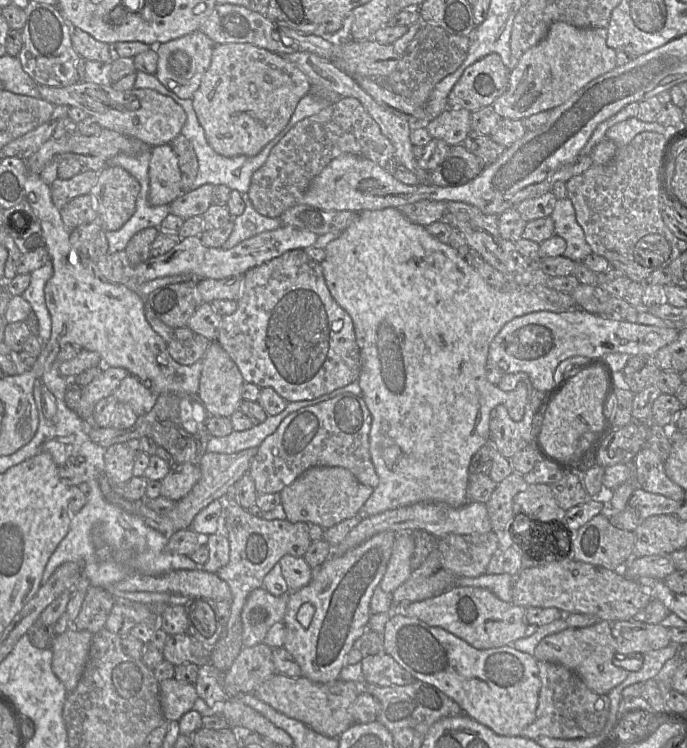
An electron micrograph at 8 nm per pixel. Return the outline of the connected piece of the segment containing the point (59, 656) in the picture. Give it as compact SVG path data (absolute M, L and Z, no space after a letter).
M70 627L53 638L52 671L68 693L76 689L83 675L93 635L87 630Z

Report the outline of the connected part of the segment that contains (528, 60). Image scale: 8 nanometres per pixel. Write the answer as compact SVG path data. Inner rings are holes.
M554 22L547 36L528 49L510 71L507 91L493 102L502 119L525 119L550 111L566 102L574 93L616 66L616 51L606 44L607 28L578 28Z

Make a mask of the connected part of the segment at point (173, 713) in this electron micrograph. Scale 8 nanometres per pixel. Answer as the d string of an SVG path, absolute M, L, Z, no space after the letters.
M175 678L160 681L160 701L164 718L179 721L193 709L198 694L194 684L178 681Z

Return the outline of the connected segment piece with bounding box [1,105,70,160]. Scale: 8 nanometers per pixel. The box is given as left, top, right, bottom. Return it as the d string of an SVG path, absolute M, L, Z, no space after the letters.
M68 105L55 106L47 122L6 144L1 150L2 158L18 157L23 160L29 158L39 150L46 141L52 138L58 122L68 116L69 108L70 106Z

